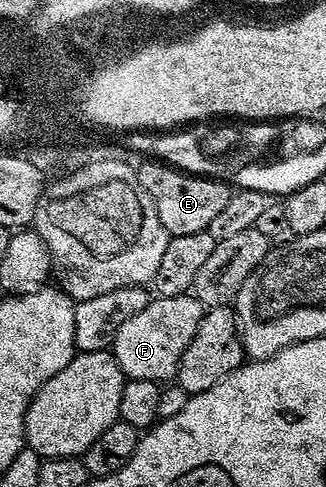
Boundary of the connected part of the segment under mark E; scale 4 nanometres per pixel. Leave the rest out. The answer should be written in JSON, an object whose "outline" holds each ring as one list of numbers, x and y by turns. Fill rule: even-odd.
{"outline":[[149,158,144,162,146,164,136,165,137,185,147,190,147,194,151,194,151,202,155,202,155,214,159,214,159,222,163,222,169,235,207,232,211,221,227,206,231,195,230,185,228,184,228,188,220,178,181,172,160,160]]}

